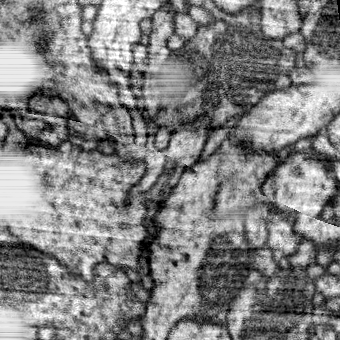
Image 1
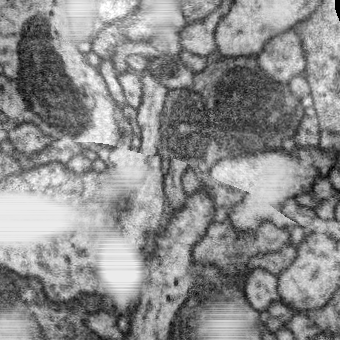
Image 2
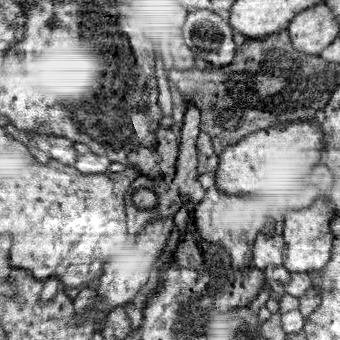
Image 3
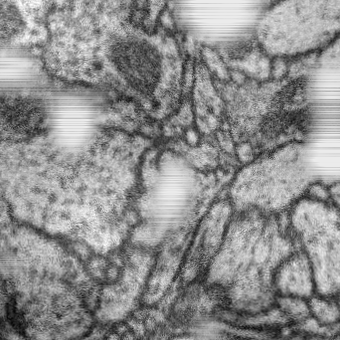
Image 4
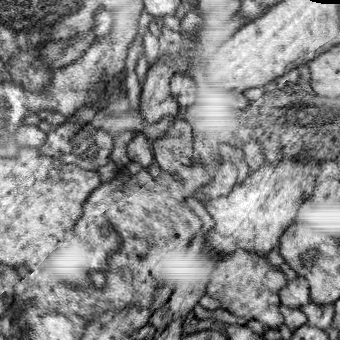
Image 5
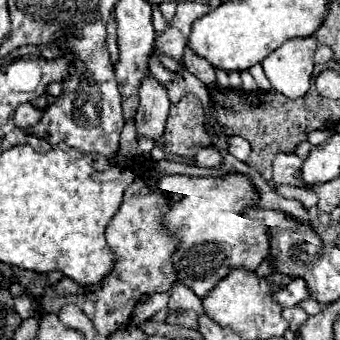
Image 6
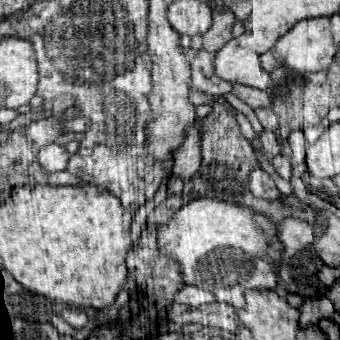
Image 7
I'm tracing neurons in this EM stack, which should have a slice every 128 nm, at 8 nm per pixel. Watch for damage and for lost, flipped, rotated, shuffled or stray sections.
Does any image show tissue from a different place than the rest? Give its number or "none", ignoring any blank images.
none

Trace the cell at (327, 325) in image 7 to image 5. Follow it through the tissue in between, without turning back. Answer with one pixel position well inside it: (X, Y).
(294, 318)

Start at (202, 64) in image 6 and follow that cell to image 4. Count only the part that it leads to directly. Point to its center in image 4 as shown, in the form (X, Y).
(212, 60)

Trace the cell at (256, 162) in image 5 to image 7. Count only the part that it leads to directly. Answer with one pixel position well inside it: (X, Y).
(281, 164)

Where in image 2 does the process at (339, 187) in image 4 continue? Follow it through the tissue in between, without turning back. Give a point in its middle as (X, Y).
(276, 263)

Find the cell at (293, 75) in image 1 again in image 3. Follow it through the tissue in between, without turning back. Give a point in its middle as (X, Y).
(338, 156)

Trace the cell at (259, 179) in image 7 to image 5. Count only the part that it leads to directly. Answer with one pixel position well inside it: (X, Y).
(228, 178)

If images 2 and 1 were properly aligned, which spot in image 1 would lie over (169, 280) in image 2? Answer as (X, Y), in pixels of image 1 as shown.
(184, 250)

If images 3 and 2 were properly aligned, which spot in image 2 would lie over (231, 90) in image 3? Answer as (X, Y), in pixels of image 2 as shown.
(191, 117)

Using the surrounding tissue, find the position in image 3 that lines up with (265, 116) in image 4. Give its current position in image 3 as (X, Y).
(231, 103)

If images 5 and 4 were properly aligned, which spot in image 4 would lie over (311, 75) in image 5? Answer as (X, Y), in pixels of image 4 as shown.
(304, 73)

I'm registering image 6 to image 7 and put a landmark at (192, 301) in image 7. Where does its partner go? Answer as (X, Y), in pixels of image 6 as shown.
(165, 295)

